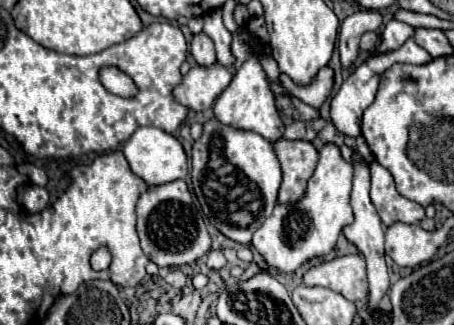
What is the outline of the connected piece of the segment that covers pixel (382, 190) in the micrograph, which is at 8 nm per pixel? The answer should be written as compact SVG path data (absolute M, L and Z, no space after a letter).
M371 162L371 202L379 212L383 226L393 226L395 222L417 224L425 218L425 208L413 200L401 196L395 188L395 180L387 168Z

